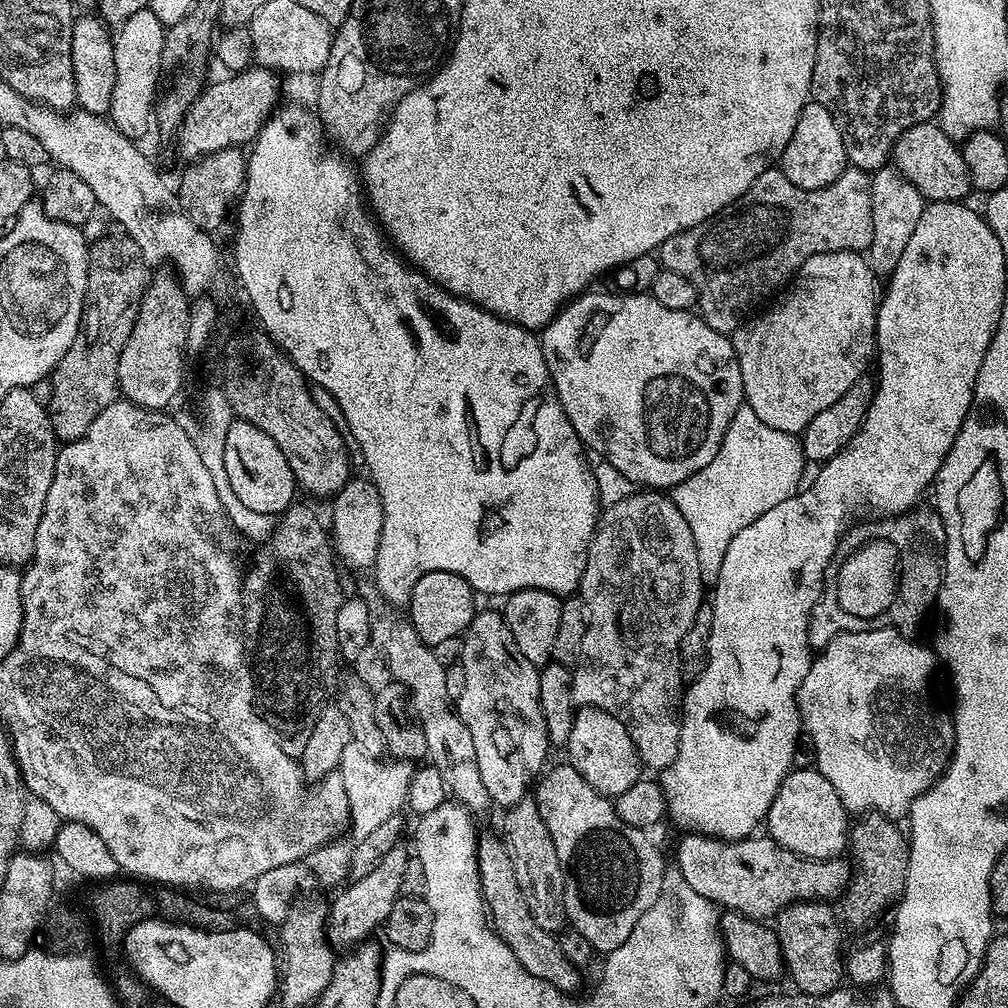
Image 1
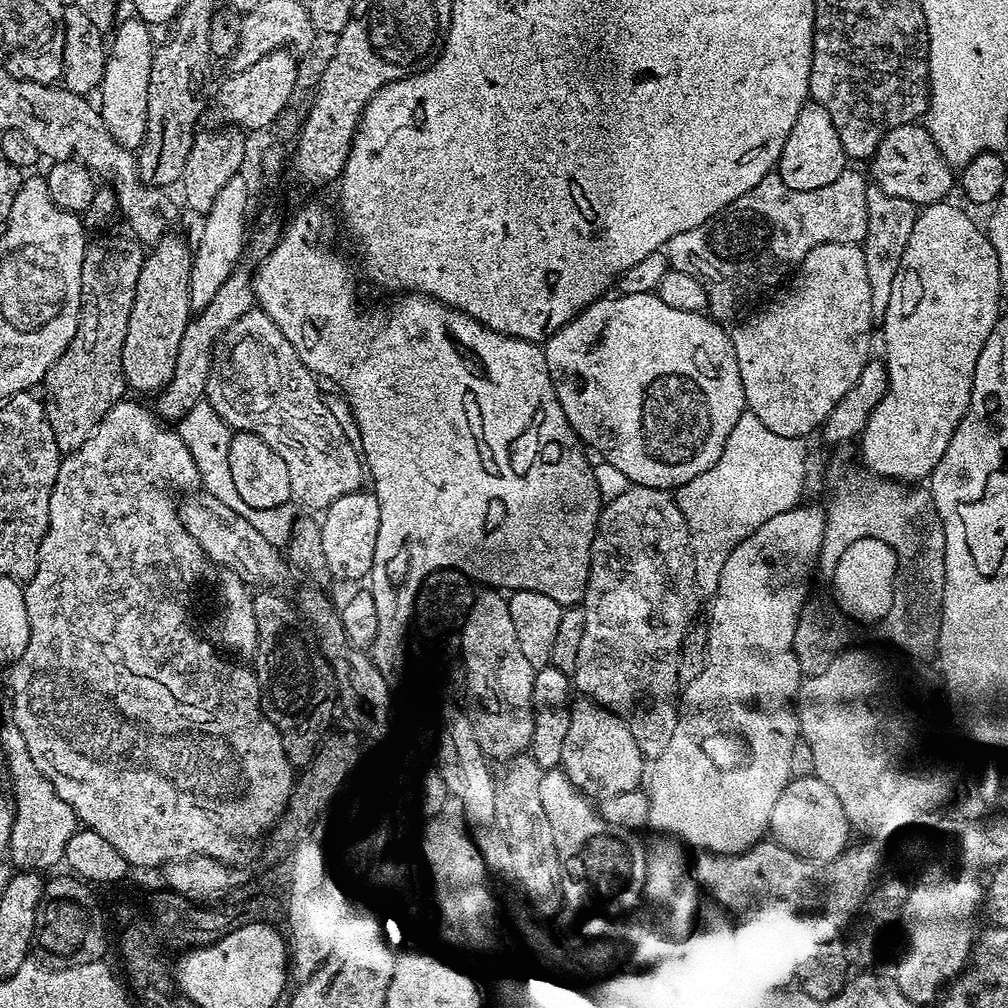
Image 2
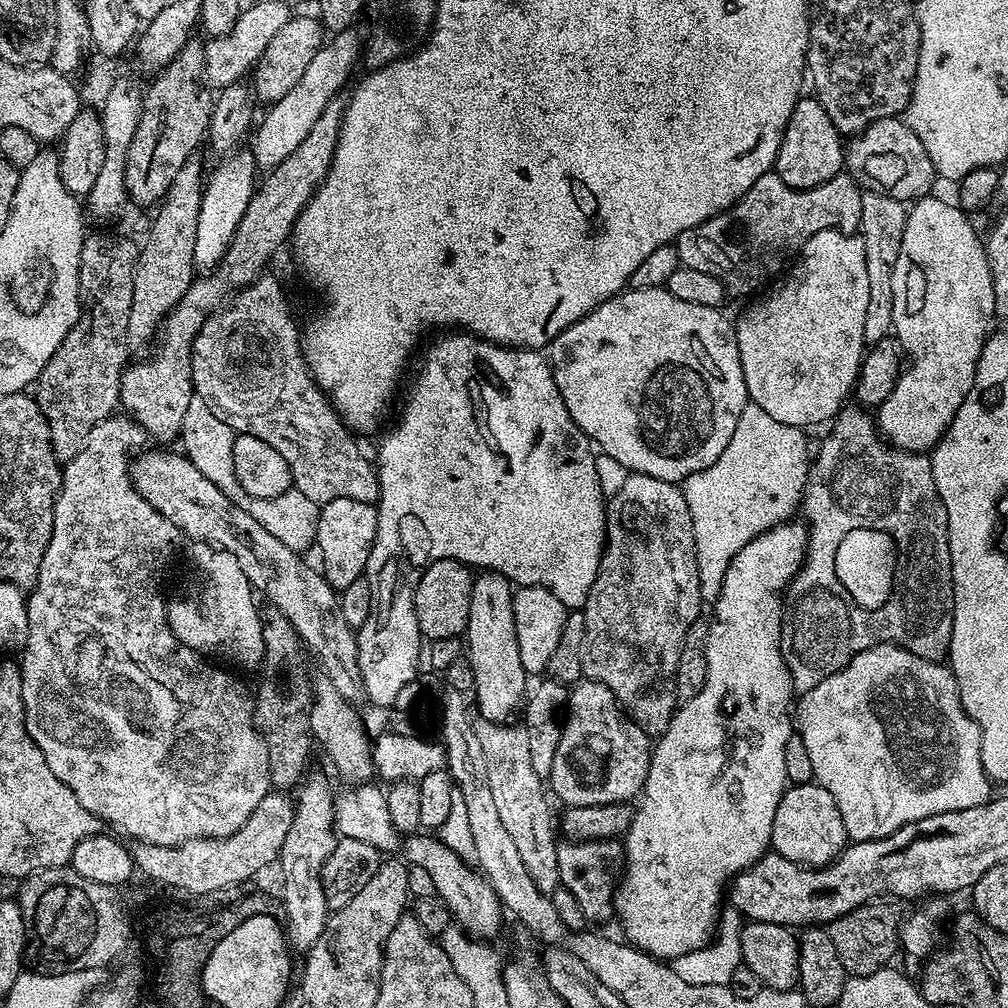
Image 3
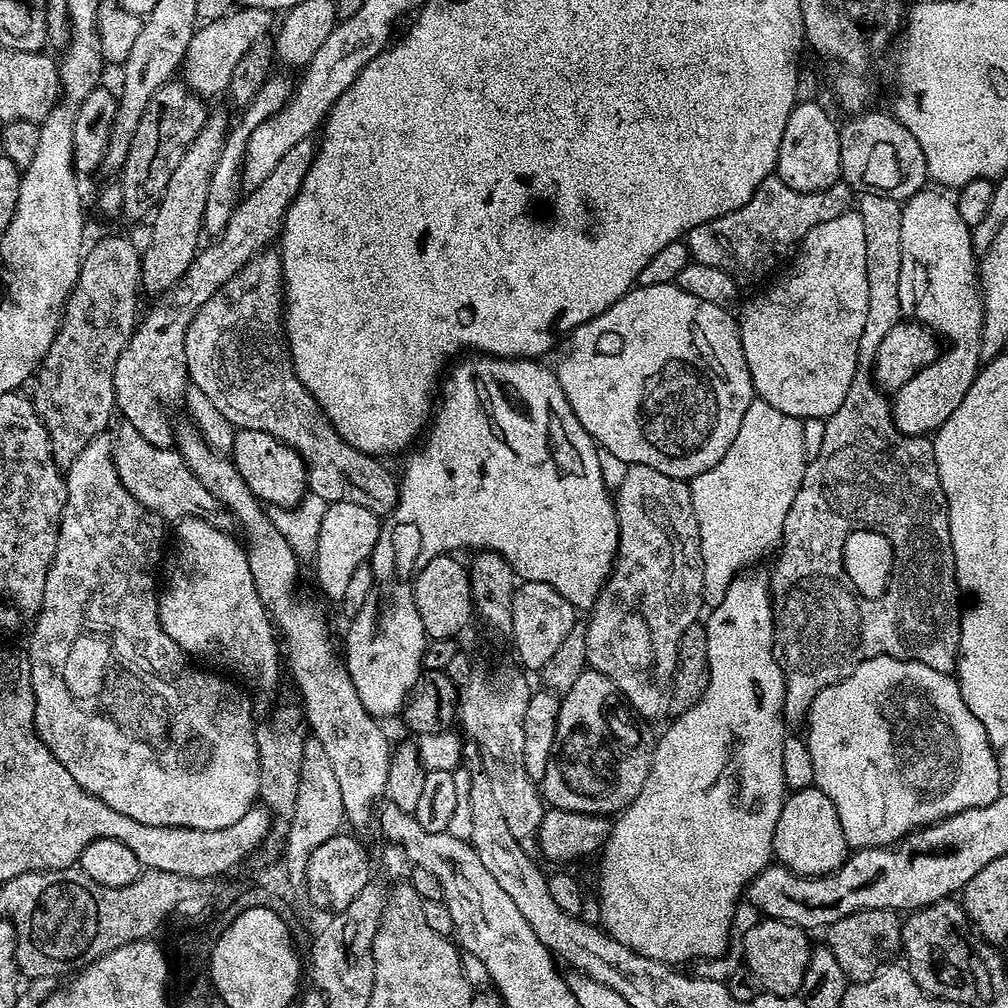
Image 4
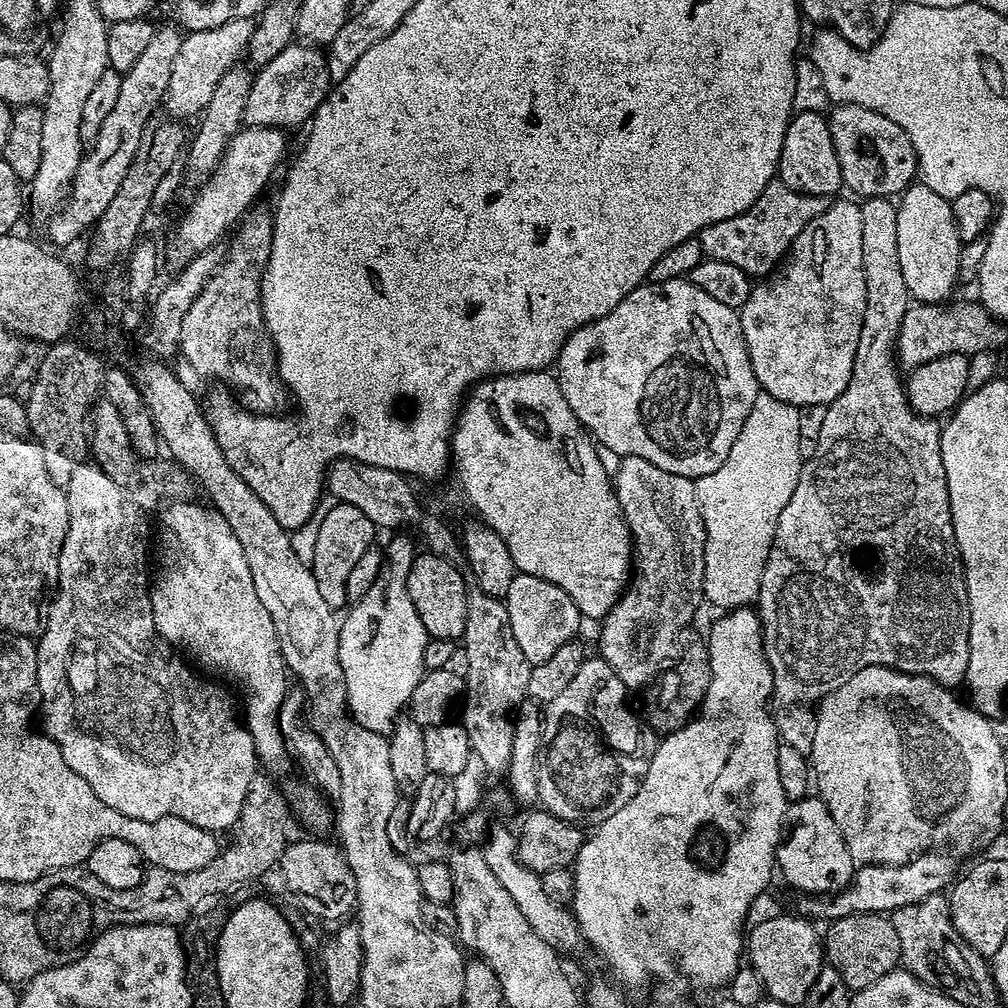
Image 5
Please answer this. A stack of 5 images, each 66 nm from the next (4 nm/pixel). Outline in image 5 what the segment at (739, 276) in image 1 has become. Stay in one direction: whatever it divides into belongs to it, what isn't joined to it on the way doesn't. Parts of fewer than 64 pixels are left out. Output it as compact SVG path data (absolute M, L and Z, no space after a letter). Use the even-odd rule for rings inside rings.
M773 182L762 190L758 202L754 202L750 210L722 222L714 222L714 226L706 226L698 239L707 259L730 262L747 276L763 278L787 256L798 234L802 234L802 230L806 230L806 226L828 206L829 201L823 196L807 196L790 190L782 183Z

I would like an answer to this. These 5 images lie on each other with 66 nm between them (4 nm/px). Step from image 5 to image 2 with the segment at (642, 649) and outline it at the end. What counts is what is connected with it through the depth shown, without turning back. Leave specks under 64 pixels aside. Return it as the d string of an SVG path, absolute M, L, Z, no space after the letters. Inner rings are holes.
M638 484L629 486L622 494L618 494L618 498L607 501L600 513L596 537L592 540L590 574L588 575L588 584L584 587L584 599L582 601L582 607L586 614L586 626L582 632L582 642L578 646L576 669L570 675L577 693L604 705L605 708L609 708L614 715L622 718L622 722L626 722L626 726L630 726L630 730L634 734L634 742L638 742L638 746L646 758L660 756L662 750L666 750L670 737L674 735L674 726L678 719L678 697L682 692L680 675L678 674L680 647L690 625L697 619L696 611L699 610L700 603L702 603L702 597L696 588L696 553L692 551L692 535L682 510L676 504L675 495L662 488L651 488Z

